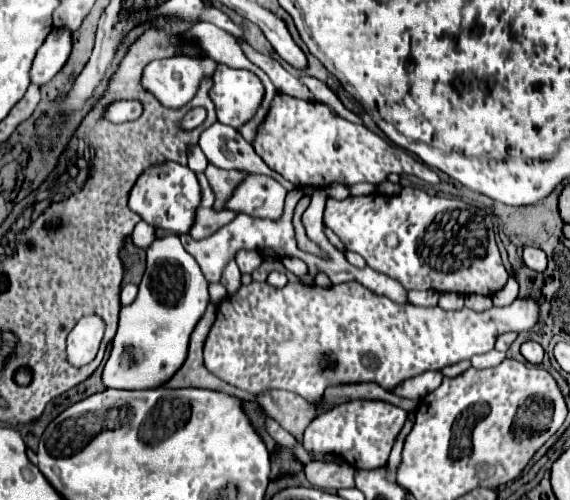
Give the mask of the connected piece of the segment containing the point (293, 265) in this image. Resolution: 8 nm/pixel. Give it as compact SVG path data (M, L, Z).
M285 257L282 259L285 268L296 276L302 276L308 273L307 265L300 259L294 257Z

